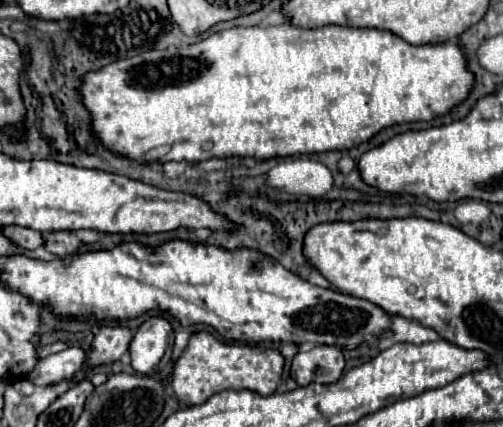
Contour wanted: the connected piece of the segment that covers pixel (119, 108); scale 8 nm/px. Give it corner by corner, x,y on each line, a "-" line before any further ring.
283,23
277,27
233,27
225,31
217,31
211,37
189,45
187,49
167,49
167,51
145,51
131,59
115,61
95,73
85,75
85,83
81,87
83,103
91,111
93,117
93,133
101,139
101,143
139,163
167,163
167,161
191,161
201,163
209,157
257,157
257,159
271,159
271,157
287,157
297,153
323,153
323,151
345,151
355,145
369,141
373,135
383,131
385,127
397,123
411,123
411,121
431,121
435,117
443,117
451,113
453,107
461,105
475,85
475,75
469,71
469,59
465,49
457,41
445,43
427,43
427,45
411,45
405,39
397,37
385,29
359,29
359,27
343,27
343,25
325,25
315,29
303,29
291,23

